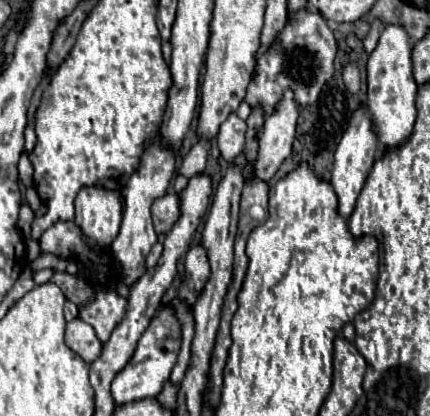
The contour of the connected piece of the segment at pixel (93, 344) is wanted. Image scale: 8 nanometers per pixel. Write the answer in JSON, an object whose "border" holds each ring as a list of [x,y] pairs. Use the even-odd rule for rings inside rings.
{"border":[[[74,318],[66,326],[66,346],[92,364],[102,354],[102,342],[98,340],[94,328],[80,318]]]}

